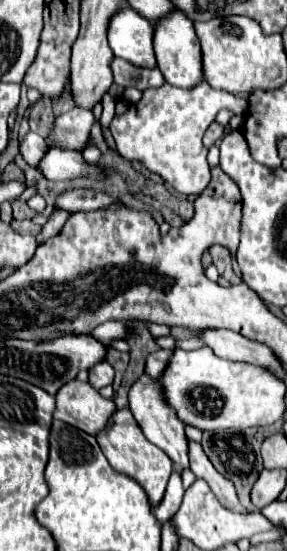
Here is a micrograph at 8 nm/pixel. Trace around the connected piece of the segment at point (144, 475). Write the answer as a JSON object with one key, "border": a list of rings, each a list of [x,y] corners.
{"border":[[[128,408],[116,410],[114,416],[110,418],[106,430],[100,436],[96,436],[96,440],[100,442],[108,462],[112,464],[112,468],[116,472],[124,472],[126,476],[134,478],[146,490],[150,502],[154,506],[158,506],[164,498],[166,484],[168,484],[170,474],[172,474],[172,460],[168,460],[168,454],[164,454],[158,446],[152,446],[152,442],[148,442],[144,438],[144,432],[140,430],[140,426],[136,426],[132,412]]]}

